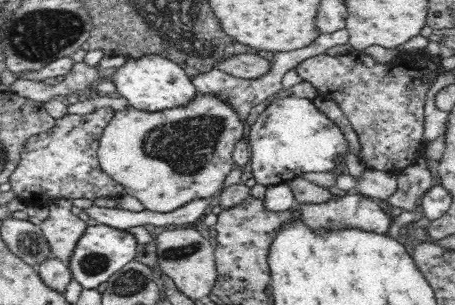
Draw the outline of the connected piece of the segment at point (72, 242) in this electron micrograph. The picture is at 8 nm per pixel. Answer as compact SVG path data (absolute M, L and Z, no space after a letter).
M69 198L52 200L48 204L48 218L40 224L50 251L63 260L69 260L77 241L88 228L86 222L71 212L72 207Z

